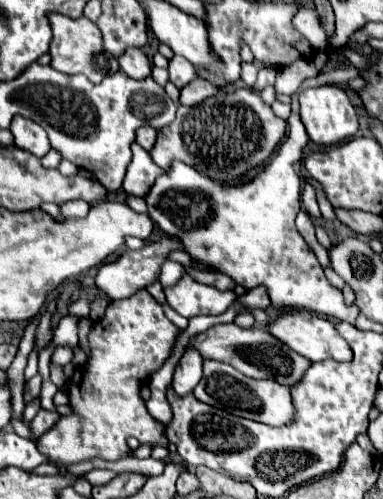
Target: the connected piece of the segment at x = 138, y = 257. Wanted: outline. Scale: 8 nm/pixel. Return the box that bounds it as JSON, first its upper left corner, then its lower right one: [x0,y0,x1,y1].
[94,236,182,300]

